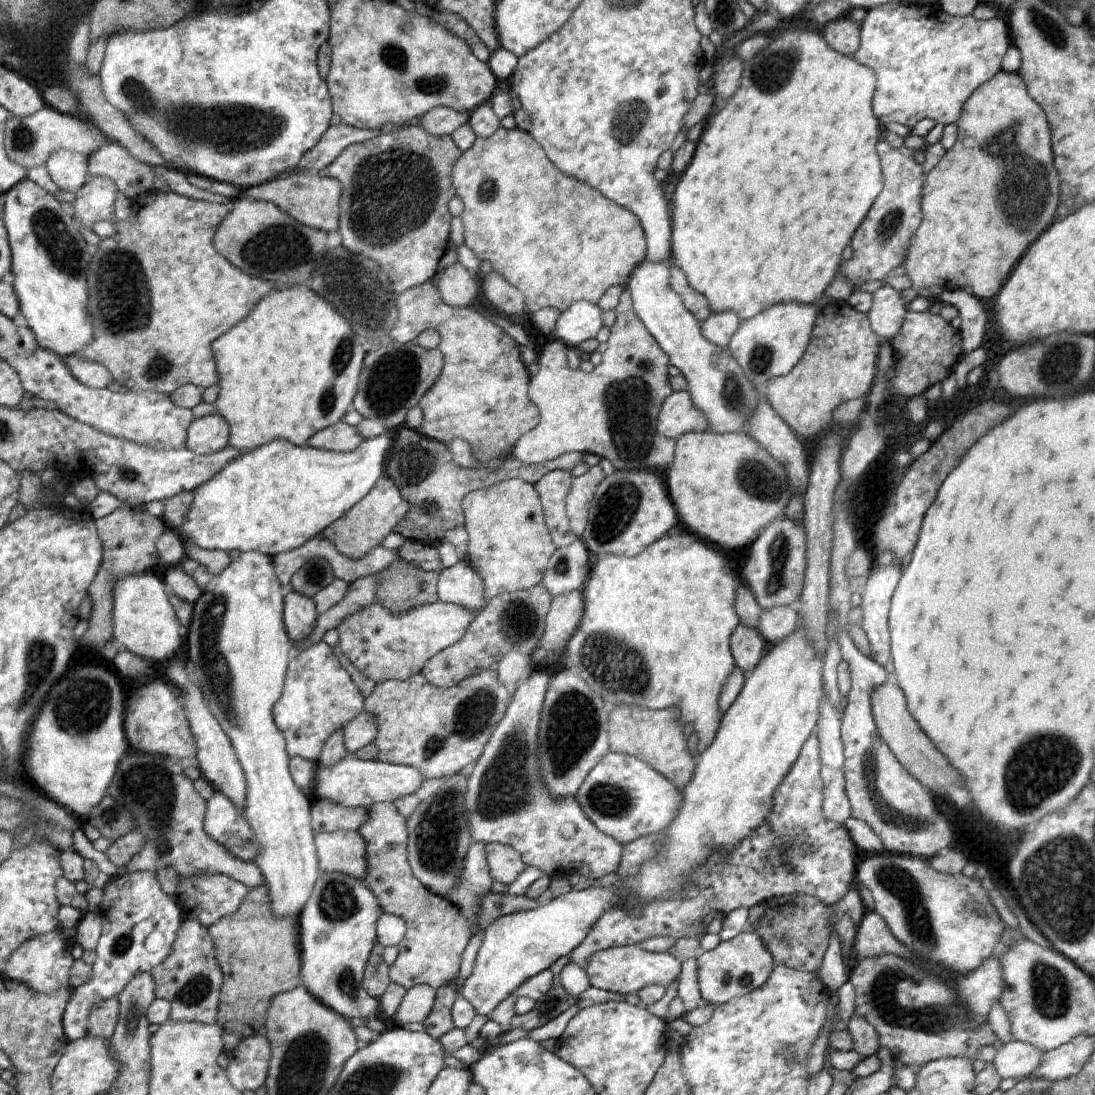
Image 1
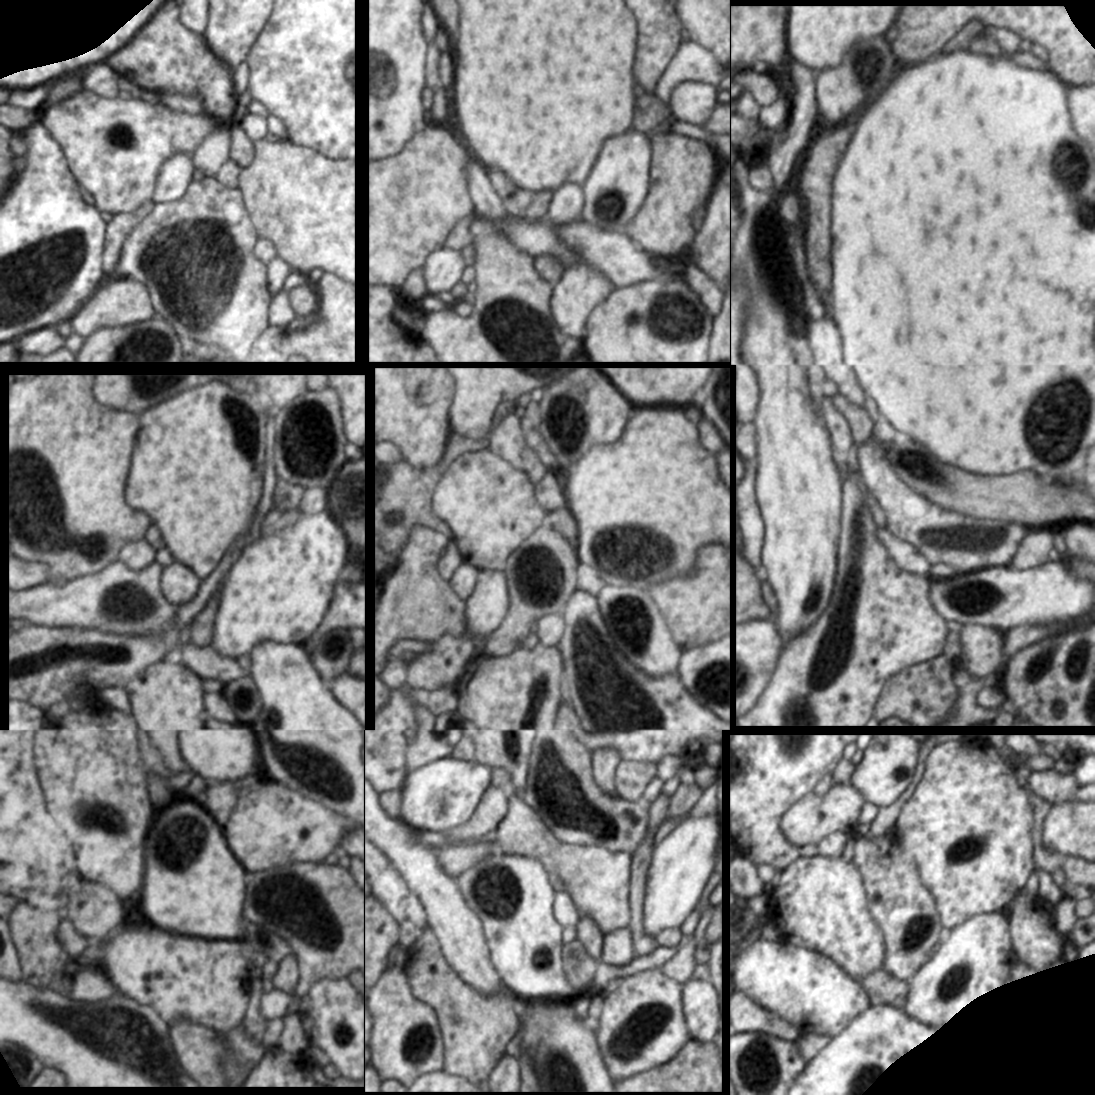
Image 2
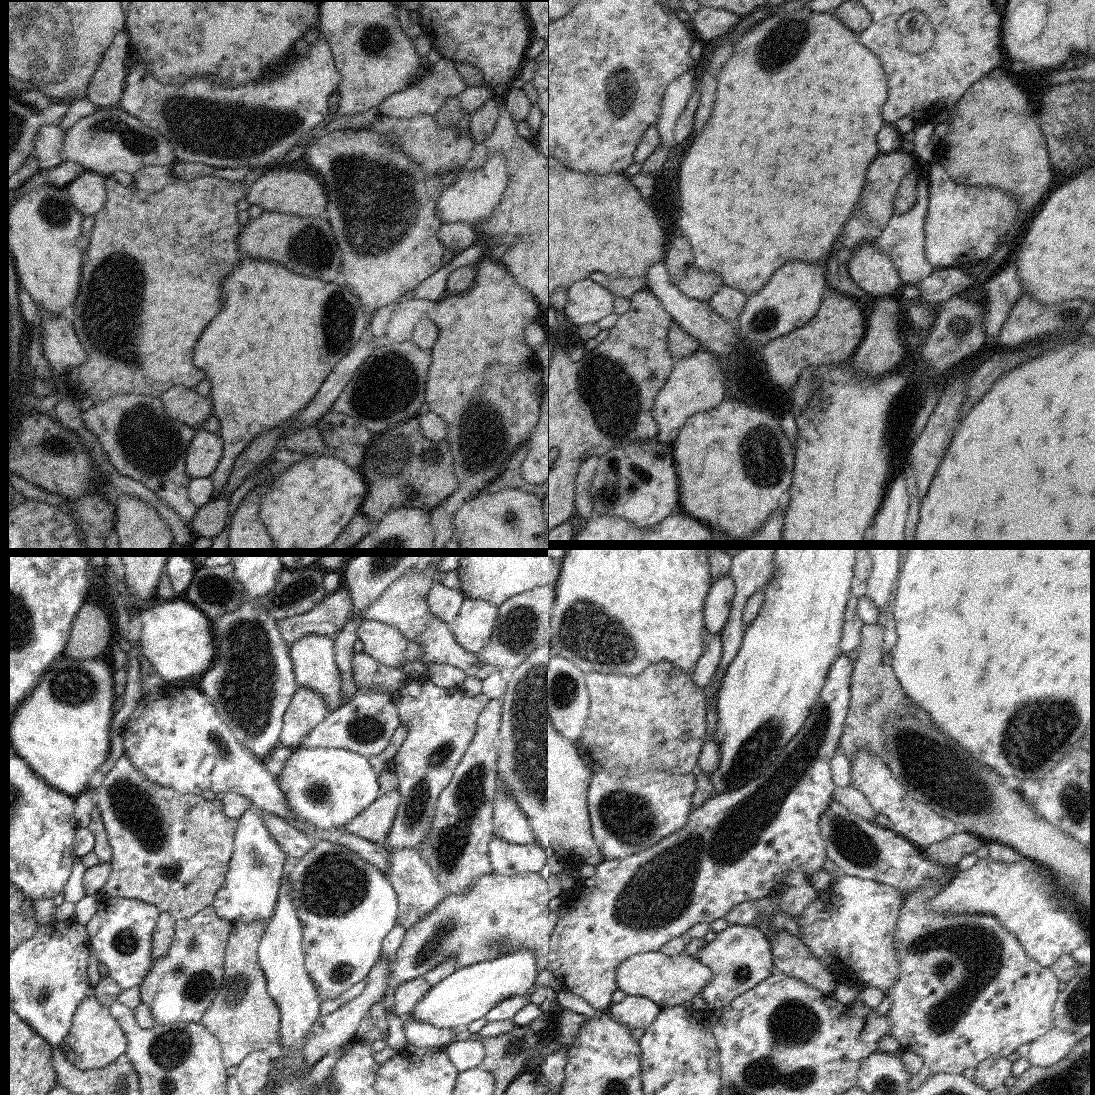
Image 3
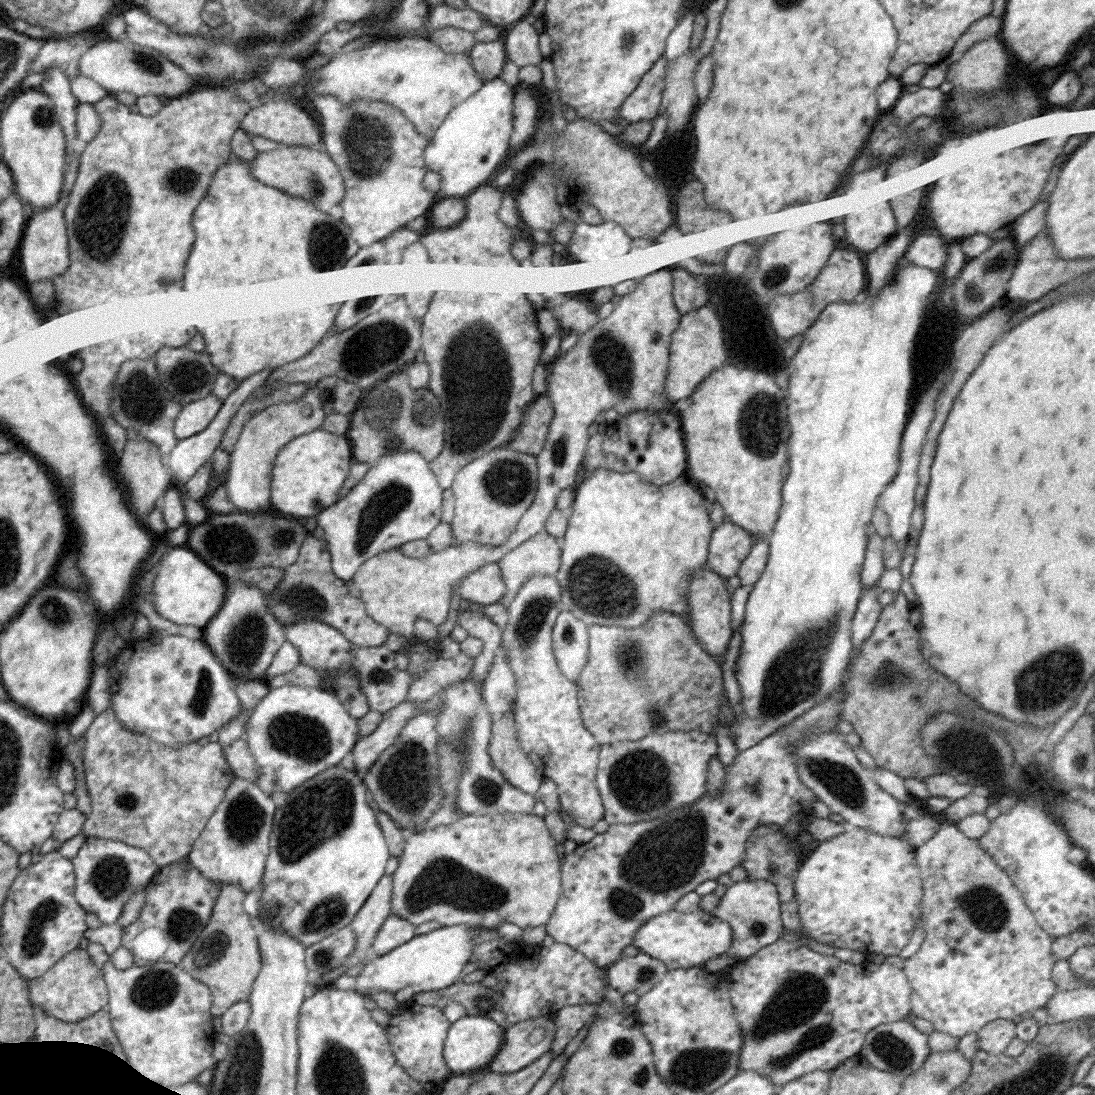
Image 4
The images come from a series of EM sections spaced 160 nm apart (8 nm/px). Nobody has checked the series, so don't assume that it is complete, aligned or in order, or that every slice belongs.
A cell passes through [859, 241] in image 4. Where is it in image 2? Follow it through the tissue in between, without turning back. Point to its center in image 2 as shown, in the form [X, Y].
[691, 102]

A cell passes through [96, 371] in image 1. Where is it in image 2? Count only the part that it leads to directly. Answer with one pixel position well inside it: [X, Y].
[17, 574]

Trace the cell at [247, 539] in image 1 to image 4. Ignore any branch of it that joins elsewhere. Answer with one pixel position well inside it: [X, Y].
[310, 471]

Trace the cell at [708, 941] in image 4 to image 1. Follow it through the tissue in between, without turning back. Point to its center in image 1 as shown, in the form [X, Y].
[627, 970]

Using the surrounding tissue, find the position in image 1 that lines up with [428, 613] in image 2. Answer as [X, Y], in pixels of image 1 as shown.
[399, 599]

